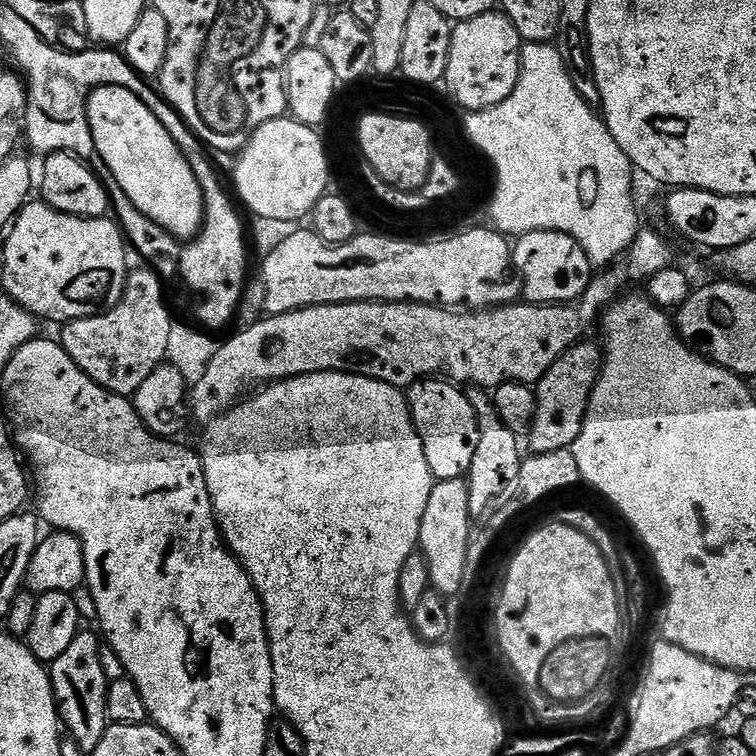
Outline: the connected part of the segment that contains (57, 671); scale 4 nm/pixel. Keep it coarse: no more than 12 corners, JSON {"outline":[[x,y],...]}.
{"outline":[[101,637],[50,664],[60,723],[85,754],[110,723]]}

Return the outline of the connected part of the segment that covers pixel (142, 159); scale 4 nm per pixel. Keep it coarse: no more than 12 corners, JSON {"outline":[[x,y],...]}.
{"outline":[[122,86],[86,119],[138,212],[180,242],[202,186],[166,126]]}

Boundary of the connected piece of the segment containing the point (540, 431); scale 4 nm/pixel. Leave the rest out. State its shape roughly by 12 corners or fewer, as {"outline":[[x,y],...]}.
{"outline":[[573,344],[534,385],[535,454],[571,448],[604,368],[601,345]]}

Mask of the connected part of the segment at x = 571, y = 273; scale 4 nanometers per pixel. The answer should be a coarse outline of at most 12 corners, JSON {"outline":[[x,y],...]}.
{"outline":[[525,232],[512,262],[530,304],[571,304],[594,265],[561,232]]}

